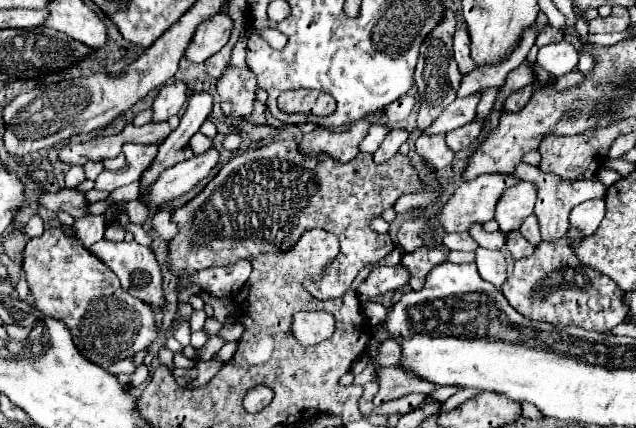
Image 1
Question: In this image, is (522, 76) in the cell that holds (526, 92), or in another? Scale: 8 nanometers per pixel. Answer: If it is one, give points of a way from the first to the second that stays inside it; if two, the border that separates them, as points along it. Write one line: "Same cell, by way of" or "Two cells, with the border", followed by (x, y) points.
Two cells, with the border (502, 112), (502, 102), (512, 92), (531, 85)

